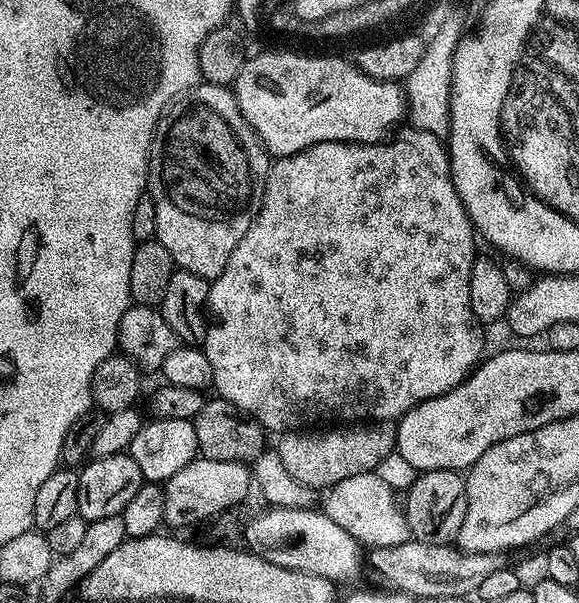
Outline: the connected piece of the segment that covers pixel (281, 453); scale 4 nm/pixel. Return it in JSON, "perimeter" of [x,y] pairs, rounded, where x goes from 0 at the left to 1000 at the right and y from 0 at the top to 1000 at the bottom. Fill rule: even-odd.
{"perimeter":[[[651,698],[642,705],[575,705],[566,711],[508,711],[491,716],[475,736],[478,766],[513,801],[527,808],[573,811],[585,798],[620,784],[649,783],[651,773],[686,738],[686,711],[677,700]]]}

